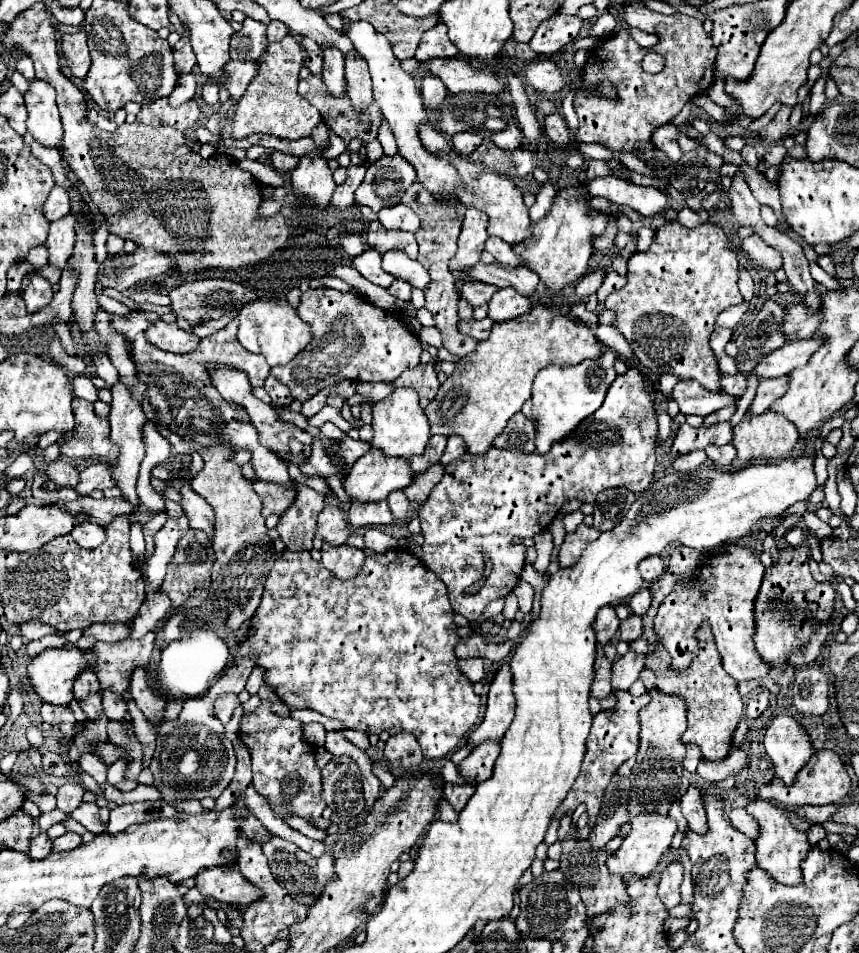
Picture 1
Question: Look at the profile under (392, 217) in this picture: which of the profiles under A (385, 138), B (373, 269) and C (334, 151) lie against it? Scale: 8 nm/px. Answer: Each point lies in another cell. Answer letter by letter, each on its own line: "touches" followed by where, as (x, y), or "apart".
A: apart
B: apart
C: apart

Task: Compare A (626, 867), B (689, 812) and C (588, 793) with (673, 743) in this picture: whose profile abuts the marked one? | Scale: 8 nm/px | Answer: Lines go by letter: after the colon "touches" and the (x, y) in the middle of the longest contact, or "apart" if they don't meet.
A: touches (649, 811)
B: touches (685, 791)
C: touches (638, 722)

